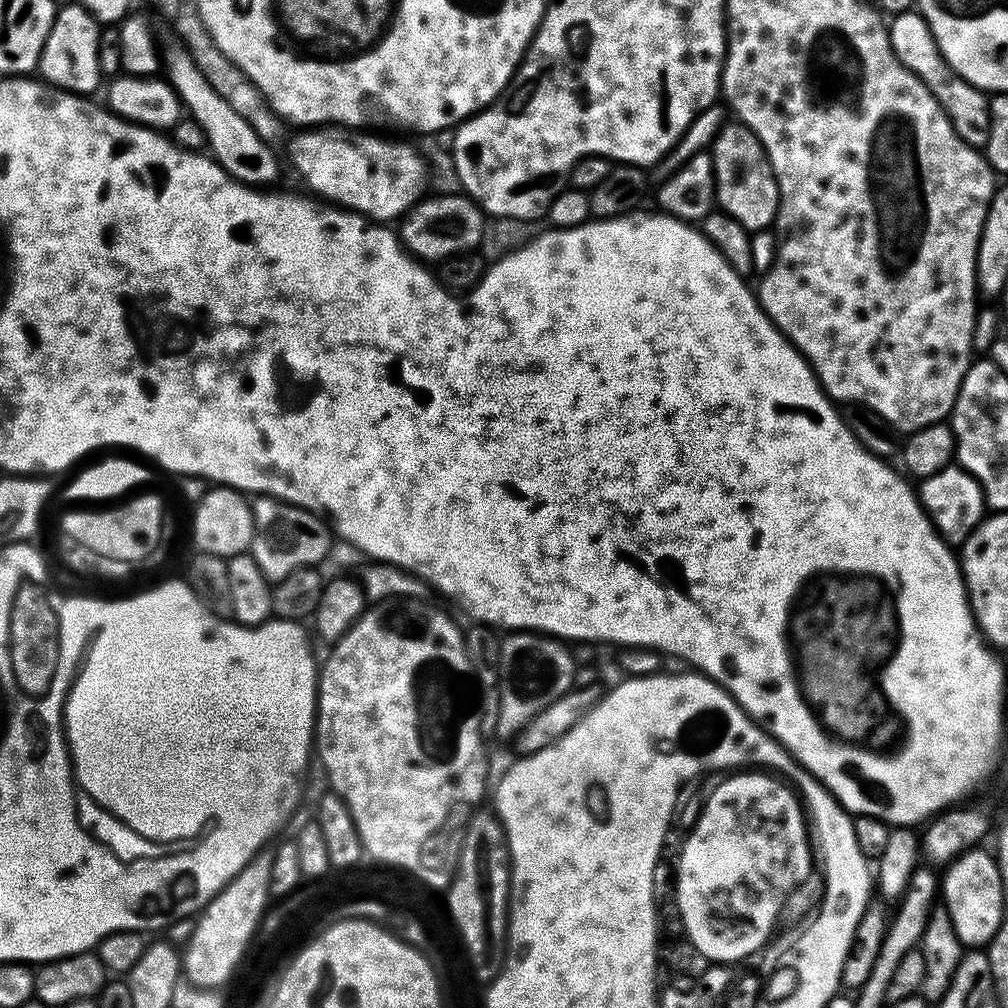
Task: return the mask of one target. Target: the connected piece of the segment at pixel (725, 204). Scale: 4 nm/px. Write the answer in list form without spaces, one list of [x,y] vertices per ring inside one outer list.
[[[740,124],[725,125],[710,149],[716,178],[716,199],[721,211],[742,222],[749,233],[769,229],[779,212],[780,192],[764,148],[752,132]]]

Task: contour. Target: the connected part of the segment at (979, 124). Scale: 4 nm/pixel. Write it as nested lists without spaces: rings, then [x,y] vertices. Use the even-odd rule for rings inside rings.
[[[919,11],[898,12],[891,17],[887,25],[890,46],[894,54],[912,73],[928,87],[930,94],[942,106],[942,110],[950,118],[954,130],[961,140],[977,150],[983,149],[990,134],[989,97],[981,89],[966,82],[944,60],[940,48],[936,45],[930,26],[924,21]]]

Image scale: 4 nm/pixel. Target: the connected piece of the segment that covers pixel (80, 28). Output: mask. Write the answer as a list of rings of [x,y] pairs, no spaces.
[[[72,2],[59,9],[56,21],[52,23],[46,46],[42,46],[38,72],[53,88],[62,88],[65,92],[92,94],[100,84],[100,32],[101,25],[82,7]]]

